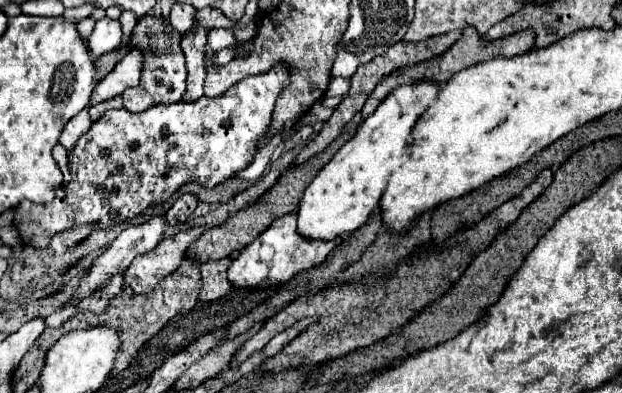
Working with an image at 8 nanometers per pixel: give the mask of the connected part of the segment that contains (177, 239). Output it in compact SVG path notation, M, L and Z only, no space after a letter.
M193 226L189 230L181 230L173 236L167 236L159 242L157 248L137 256L131 266L125 270L123 278L125 282L137 292L145 294L151 292L157 282L179 268L181 260L185 258L185 252L191 242L195 242L203 234L201 226Z

